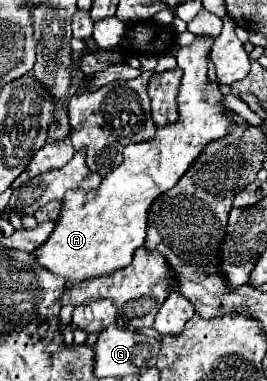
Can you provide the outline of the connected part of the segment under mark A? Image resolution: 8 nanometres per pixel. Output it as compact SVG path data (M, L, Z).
M195 35L195 41L191 45L181 47L175 55L179 67L183 69L183 81L181 81L179 99L177 99L179 101L179 121L165 129L159 129L151 141L127 145L123 151L123 163L115 171L111 171L95 191L89 191L89 193L67 191L65 193L51 237L39 249L33 251L33 257L39 261L41 267L45 267L47 271L51 271L55 275L65 277L67 281L71 281L71 285L77 285L85 279L115 273L131 263L135 249L139 249L145 243L147 211L149 211L151 203L179 181L179 177L191 167L191 163L197 159L197 155L209 141L227 135L231 129L227 109L221 105L223 95L219 91L219 85L207 81L207 57L209 57L213 41L215 41L215 37L211 37L211 35Z

